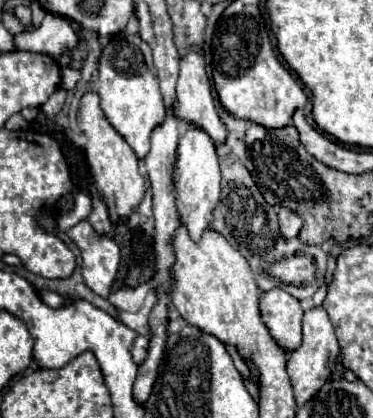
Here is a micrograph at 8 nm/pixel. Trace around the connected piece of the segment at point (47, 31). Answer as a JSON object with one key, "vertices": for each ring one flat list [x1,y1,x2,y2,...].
{"vertices":[[46,16,40,28,16,36,16,50,30,50,48,54,58,60,64,52,78,44,78,36,70,22,62,16]]}

